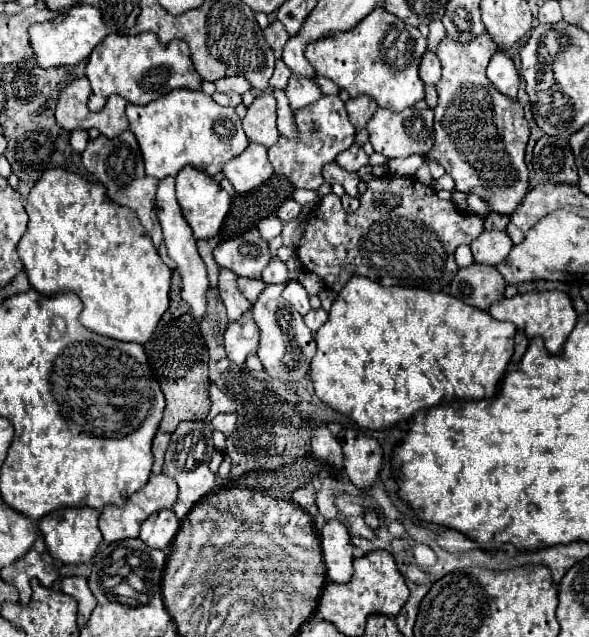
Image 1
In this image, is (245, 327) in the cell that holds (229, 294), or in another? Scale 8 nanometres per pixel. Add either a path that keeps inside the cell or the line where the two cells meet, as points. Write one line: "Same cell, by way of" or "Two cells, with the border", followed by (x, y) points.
Two cells, with the border (230, 321), (237, 321), (239, 318), (242, 318), (242, 315), (245, 314), (245, 312), (250, 311)

